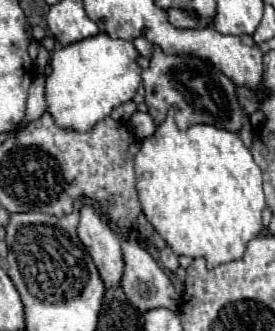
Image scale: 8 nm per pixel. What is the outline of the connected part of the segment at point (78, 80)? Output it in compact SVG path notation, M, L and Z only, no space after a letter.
M98 33L54 51L50 61L52 75L46 79L46 103L56 123L60 127L88 131L100 119L108 117L114 107L130 101L142 83L138 55L132 41L114 39L108 33Z

